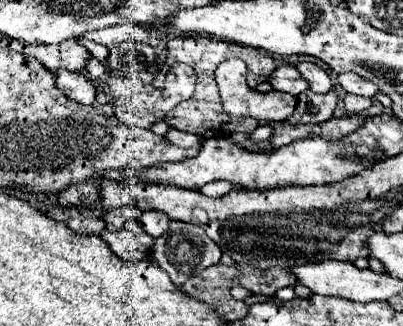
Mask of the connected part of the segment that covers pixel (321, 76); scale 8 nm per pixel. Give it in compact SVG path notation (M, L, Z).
M299 63L297 71L309 83L309 89L313 93L327 93L327 91L331 91L329 73L325 69L321 69L319 65L315 65L315 63Z

